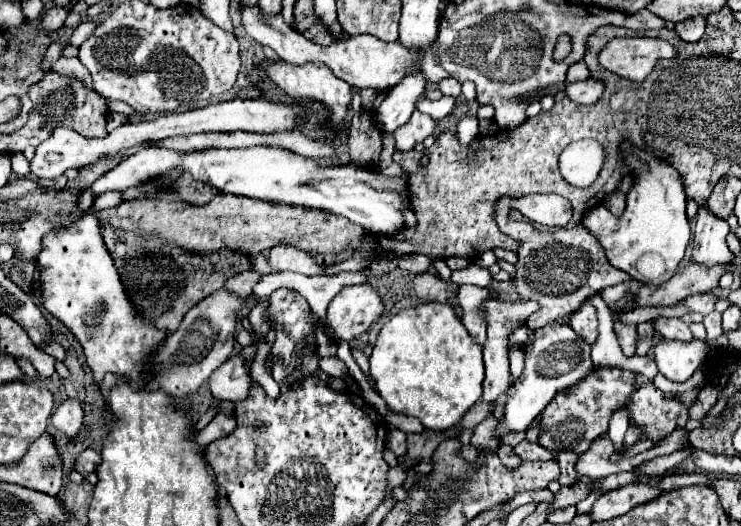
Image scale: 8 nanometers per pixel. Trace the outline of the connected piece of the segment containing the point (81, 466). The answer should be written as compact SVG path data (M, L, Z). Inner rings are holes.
M87 448L87 450L85 450L85 452L81 452L81 454L79 454L79 458L75 460L75 470L77 470L79 474L87 476L87 474L91 474L91 472L97 468L99 460L101 460L101 456L99 456L95 450Z

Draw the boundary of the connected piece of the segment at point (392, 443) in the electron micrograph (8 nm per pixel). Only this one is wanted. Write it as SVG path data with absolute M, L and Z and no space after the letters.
M391 430L391 432L389 432L387 448L393 450L393 454L395 454L397 458L405 456L405 454L407 454L407 440L405 440L405 434L403 434L401 430Z

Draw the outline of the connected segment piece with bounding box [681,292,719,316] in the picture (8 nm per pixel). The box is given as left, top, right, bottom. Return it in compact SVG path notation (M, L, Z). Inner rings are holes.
M713 292L709 294L695 294L695 296L689 296L687 300L683 300L681 304L689 306L693 312L699 312L699 314L711 314L715 310L715 302L719 300L719 296L715 296Z

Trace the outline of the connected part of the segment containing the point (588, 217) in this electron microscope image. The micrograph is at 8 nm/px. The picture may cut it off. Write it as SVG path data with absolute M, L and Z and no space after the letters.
M631 144L621 146L625 150L625 162L633 168L635 184L627 194L627 208L621 216L612 214L604 205L589 210L583 218L583 226L601 242L607 260L629 274L641 284L663 284L675 276L677 266L685 254L685 246L691 238L689 222L685 214L685 192L681 176L667 164L637 150Z

